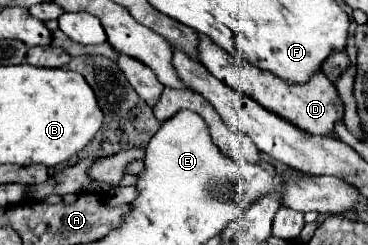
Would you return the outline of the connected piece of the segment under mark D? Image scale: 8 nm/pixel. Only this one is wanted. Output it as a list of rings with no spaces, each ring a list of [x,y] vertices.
[[[199,35],[199,43],[197,43],[197,53],[201,63],[223,83],[231,85],[233,89],[249,95],[251,99],[255,99],[257,103],[261,103],[265,109],[281,115],[283,119],[295,123],[297,127],[315,133],[315,135],[329,135],[333,131],[333,123],[337,119],[343,117],[343,103],[337,95],[335,85],[327,79],[327,75],[319,69],[315,71],[307,83],[289,83],[283,81],[281,77],[273,75],[271,71],[263,71],[257,69],[255,65],[249,65],[247,61],[241,61],[237,57],[233,57],[229,51],[217,47],[209,37]]]

